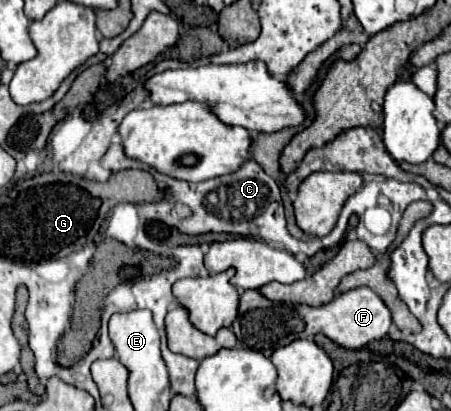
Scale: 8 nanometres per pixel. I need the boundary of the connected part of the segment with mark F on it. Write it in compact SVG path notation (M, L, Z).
M353 288L333 298L329 304L315 308L303 304L271 302L261 296L259 290L245 290L239 298L239 318L235 320L233 328L243 346L269 358L277 348L287 346L299 338L313 338L315 334L323 334L347 350L359 350L371 340L381 340L387 336L391 322L389 308L371 288Z

